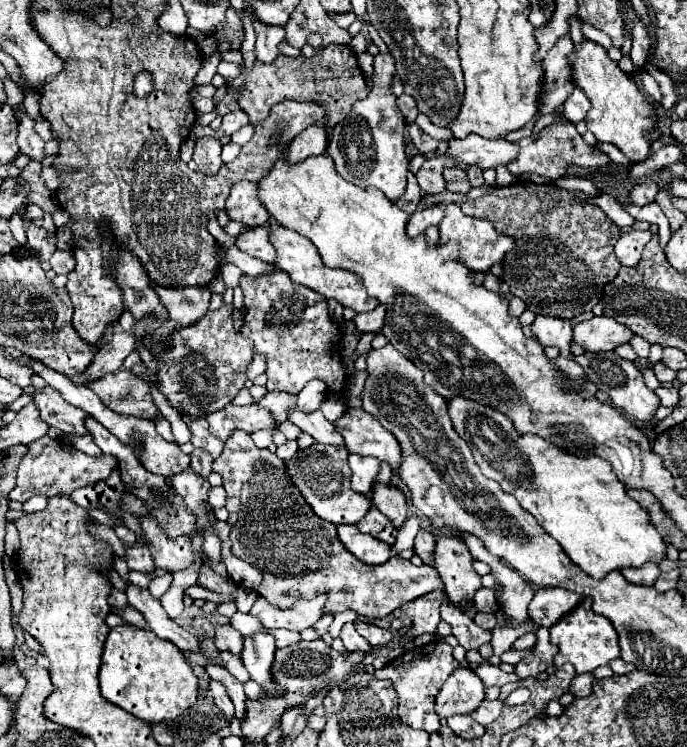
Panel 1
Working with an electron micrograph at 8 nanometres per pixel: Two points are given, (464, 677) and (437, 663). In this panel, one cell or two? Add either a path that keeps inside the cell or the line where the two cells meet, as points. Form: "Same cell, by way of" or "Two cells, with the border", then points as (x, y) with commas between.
Two cells, with the border (441, 717), (437, 714), (435, 708), (435, 698), (441, 691), (443, 684), (447, 681), (447, 678), (459, 665)

